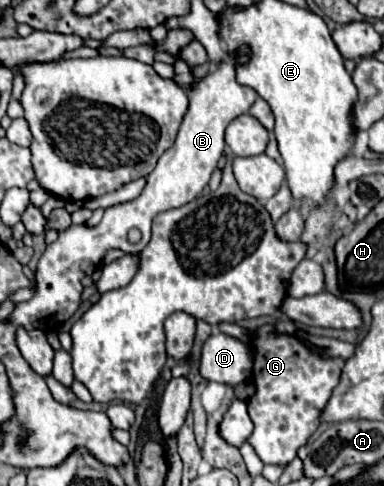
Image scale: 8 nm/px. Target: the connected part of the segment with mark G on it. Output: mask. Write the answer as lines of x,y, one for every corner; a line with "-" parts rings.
275,324
255,328
251,336
255,396
249,398
247,408
255,430
247,442
265,464
285,468
319,428
319,414
323,414
323,406
327,406
331,392
339,382
345,360
319,356
297,336
275,332

